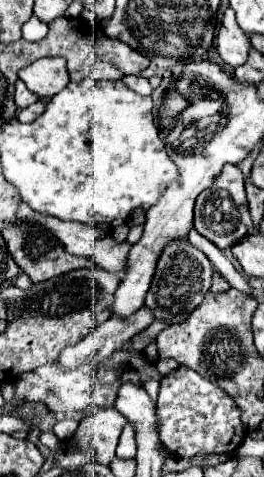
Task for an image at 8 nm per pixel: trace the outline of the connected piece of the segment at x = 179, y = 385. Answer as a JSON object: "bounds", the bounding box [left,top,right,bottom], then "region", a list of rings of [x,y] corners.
{"bounds":[157,367,245,457],"region":[[[179,367],[175,373],[161,381],[157,395],[157,413],[161,419],[159,439],[169,455],[195,457],[195,455],[231,455],[243,441],[245,429],[241,425],[241,411],[235,407],[233,399],[219,389],[215,383],[207,381],[199,373]]]}

